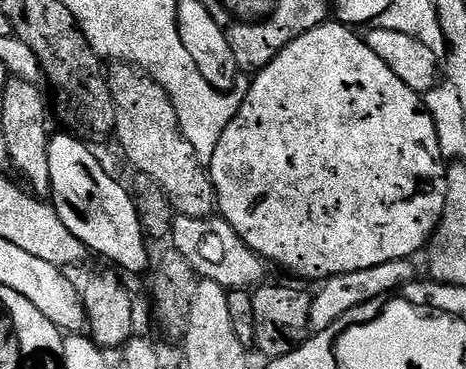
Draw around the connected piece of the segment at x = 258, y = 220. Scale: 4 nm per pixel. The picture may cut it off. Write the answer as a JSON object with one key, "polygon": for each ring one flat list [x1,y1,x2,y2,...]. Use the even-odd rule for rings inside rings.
{"polygon":[[336,20,325,21,323,26,315,26,298,36,269,66,265,66,251,79,248,95,238,108,234,120,226,124,226,132,222,132,222,140,214,150,210,163,212,186,216,189,216,204,219,217,238,232,238,236,252,251,259,254,265,263,281,266,300,278,316,278,323,280,339,274,362,272,366,268,374,268,378,264,386,264,390,260,411,259,427,247,432,233,440,223,442,208,446,204,446,159,438,144,438,122,424,111,421,95,415,94,374,52,370,52,367,41,360,38,355,29]]}

